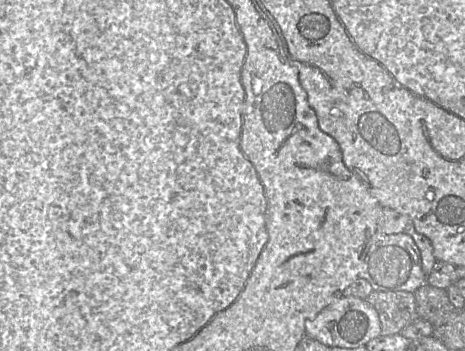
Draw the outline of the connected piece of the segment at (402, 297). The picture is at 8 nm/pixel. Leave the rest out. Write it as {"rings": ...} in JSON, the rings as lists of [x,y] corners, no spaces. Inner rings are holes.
{"rings":[[[373,290],[367,300],[379,314],[381,335],[400,333],[419,318],[413,292]]]}

